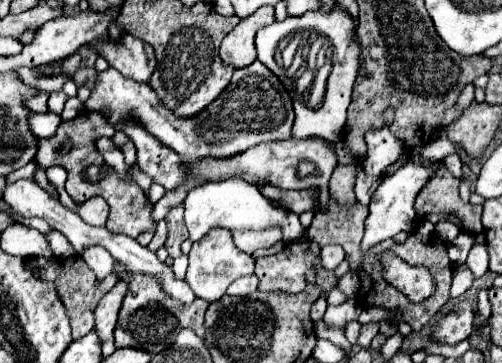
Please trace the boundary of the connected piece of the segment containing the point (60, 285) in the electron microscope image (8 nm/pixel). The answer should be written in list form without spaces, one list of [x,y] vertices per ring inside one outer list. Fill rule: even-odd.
[[[71,256],[71,258],[31,258],[25,260],[25,270],[33,272],[33,276],[41,276],[41,280],[53,280],[53,284],[57,284],[57,296],[61,296],[69,322],[71,322],[71,330],[73,330],[73,338],[81,338],[85,334],[89,334],[93,330],[95,324],[95,308],[101,300],[103,294],[107,294],[113,284],[117,282],[117,276],[109,276],[103,282],[97,282],[93,270],[87,268],[85,260],[79,256]],[[89,276],[89,278],[87,278]],[[83,280],[83,282],[81,282]]]

